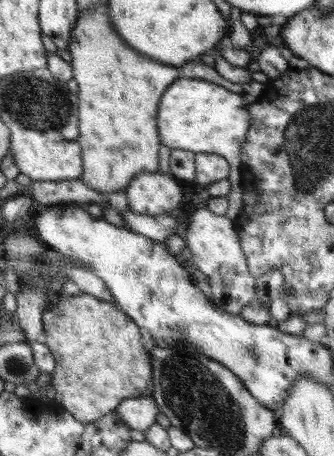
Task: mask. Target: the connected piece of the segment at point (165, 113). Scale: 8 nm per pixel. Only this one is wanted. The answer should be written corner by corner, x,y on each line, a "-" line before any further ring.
179,77
174,81
160,99
158,107
158,135
160,143
172,150
184,149
195,155
200,153
215,153
226,158
229,163
230,192
228,193
228,211
226,216
230,220
242,211
242,176
240,176
241,161
240,147
244,144
246,133
250,131
250,119
247,107
243,103
242,95
232,93
216,83
202,79

